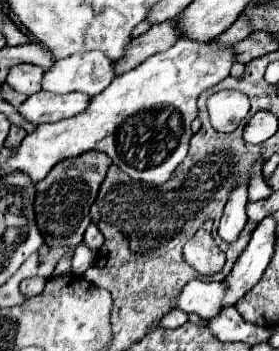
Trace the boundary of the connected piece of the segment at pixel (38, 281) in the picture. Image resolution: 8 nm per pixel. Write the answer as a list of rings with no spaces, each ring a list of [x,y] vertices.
[[[40,276],[26,278],[20,282],[20,292],[26,294],[26,298],[32,298],[44,290],[44,284],[46,284],[46,278],[40,278]]]

